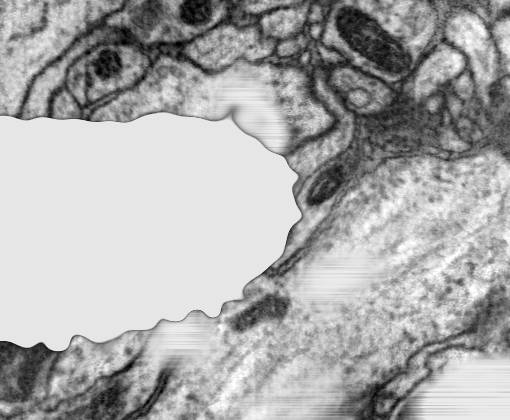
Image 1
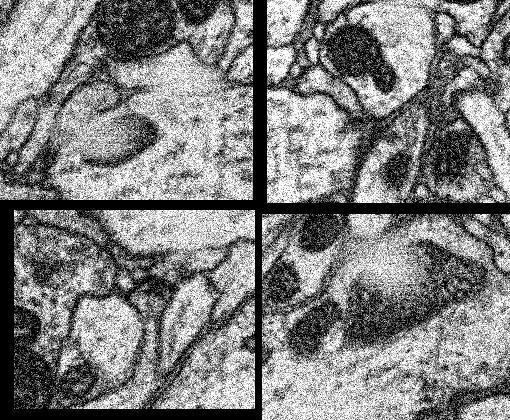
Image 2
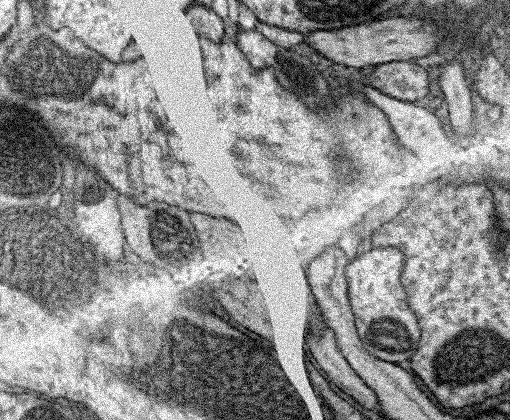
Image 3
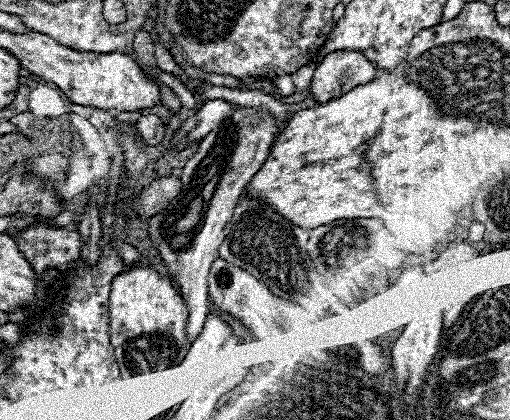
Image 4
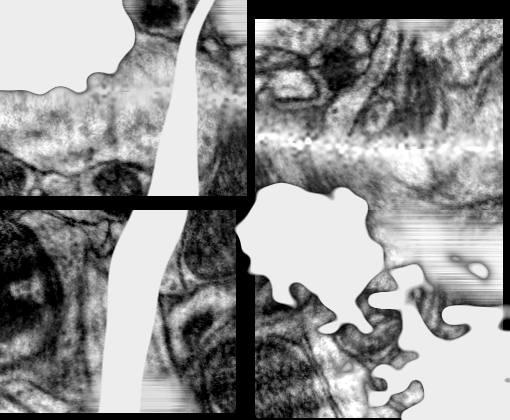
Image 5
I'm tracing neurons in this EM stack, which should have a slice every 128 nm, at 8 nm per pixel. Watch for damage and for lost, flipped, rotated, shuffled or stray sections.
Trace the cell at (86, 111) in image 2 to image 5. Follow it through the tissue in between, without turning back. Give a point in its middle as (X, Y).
(375, 119)

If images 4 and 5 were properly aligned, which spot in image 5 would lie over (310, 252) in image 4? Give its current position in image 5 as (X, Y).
(190, 227)

